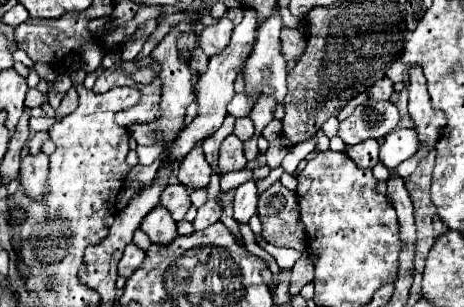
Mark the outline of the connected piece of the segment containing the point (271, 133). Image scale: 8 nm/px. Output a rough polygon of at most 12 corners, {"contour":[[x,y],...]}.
{"contour":[[271,122],[261,130],[269,142],[281,134],[281,122]]}

